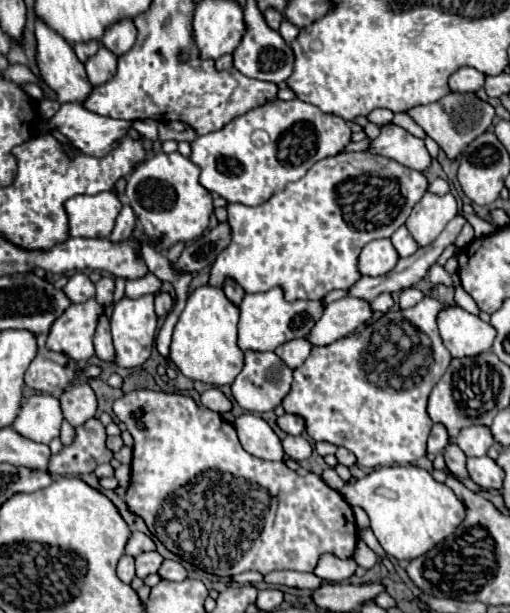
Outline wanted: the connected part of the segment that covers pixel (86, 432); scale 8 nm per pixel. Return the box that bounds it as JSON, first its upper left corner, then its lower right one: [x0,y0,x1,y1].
[48,419,112,475]

